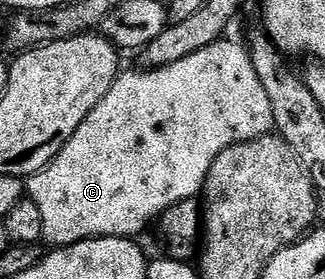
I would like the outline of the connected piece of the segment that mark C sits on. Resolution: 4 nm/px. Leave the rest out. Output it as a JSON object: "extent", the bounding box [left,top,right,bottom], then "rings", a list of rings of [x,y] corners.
{"extent":[27,41,274,248],"rings":[[[218,41],[207,45],[207,49],[199,49],[199,53],[191,53],[191,57],[183,57],[183,61],[175,61],[166,67],[152,69],[126,70],[118,74],[117,80],[111,85],[111,89],[95,105],[95,109],[86,117],[79,129],[63,145],[61,152],[47,164],[39,173],[28,176],[27,197],[39,208],[39,214],[43,217],[43,240],[50,248],[70,247],[76,243],[82,243],[88,239],[133,239],[148,225],[156,220],[169,207],[173,207],[184,199],[197,199],[202,194],[205,179],[209,176],[211,165],[215,165],[215,157],[223,153],[236,143],[246,143],[252,139],[258,139],[270,134],[274,130],[273,114],[271,113],[271,101],[267,101],[267,93],[259,82],[255,69],[249,63],[249,52],[244,46],[237,43],[225,43]]]}

